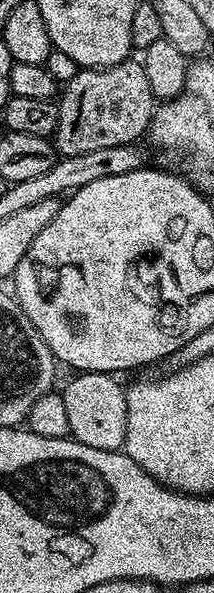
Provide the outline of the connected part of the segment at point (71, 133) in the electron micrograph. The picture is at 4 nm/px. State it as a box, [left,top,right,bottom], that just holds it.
[53,61,157,156]

